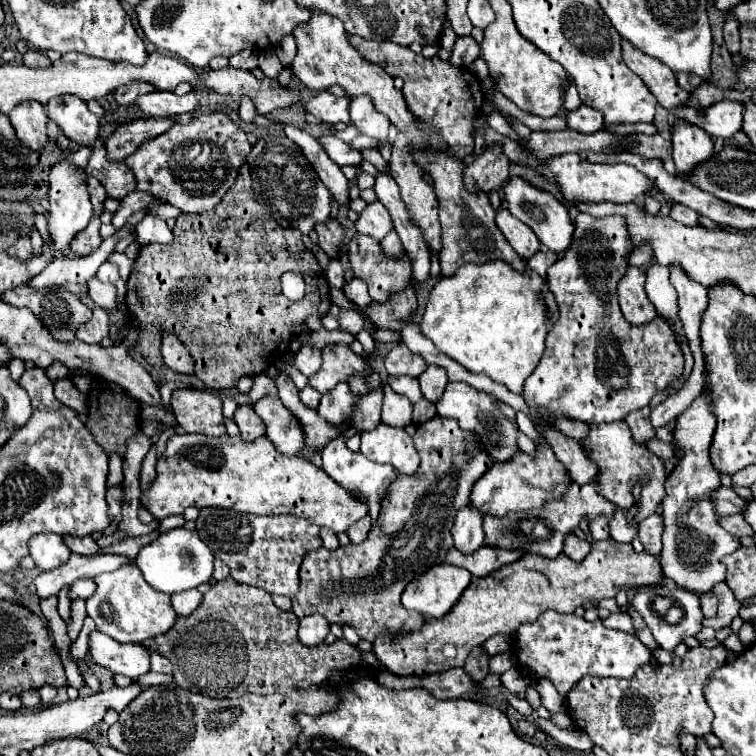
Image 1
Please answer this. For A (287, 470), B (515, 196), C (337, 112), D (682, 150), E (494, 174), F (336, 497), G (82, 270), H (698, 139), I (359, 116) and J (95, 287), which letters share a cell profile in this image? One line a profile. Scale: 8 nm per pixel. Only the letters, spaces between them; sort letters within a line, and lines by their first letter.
A F
B
C
D H
E
G
I
J

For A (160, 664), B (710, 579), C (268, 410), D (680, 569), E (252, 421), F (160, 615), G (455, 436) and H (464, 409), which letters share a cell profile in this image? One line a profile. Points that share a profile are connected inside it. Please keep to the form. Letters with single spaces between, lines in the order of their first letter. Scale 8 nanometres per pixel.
A
B D
C
E
F
G
H

